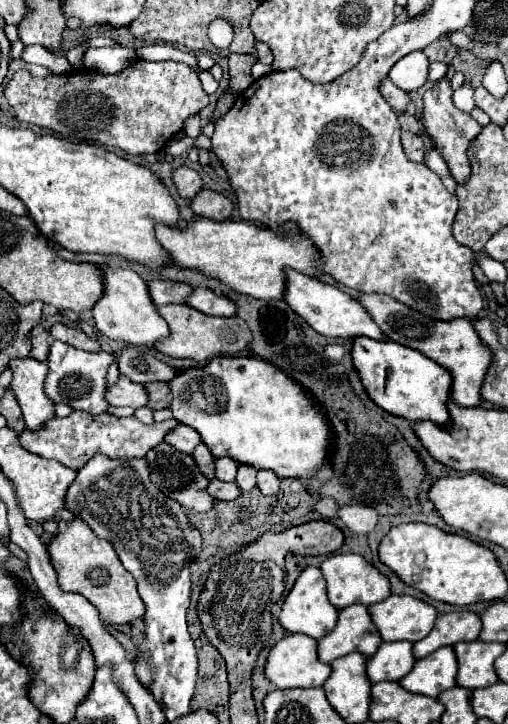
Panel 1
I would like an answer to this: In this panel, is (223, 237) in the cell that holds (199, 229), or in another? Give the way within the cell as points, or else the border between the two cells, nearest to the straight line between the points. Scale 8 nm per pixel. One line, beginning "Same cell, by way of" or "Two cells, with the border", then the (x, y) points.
Same cell, by way of (210, 239)

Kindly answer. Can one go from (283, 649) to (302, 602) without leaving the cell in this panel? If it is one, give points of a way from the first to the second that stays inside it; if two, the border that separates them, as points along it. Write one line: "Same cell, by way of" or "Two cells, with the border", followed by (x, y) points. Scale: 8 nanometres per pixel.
Two cells, with the border (287, 633), (306, 634), (306, 636), (311, 636), (312, 638), (314, 638), (314, 640), (318, 641)

